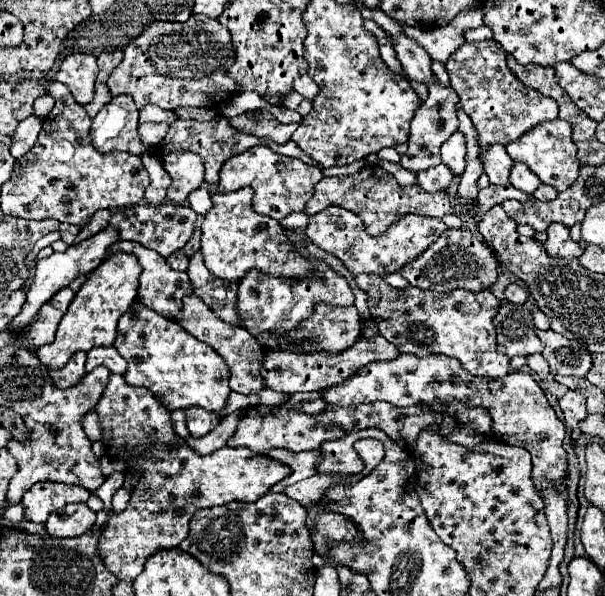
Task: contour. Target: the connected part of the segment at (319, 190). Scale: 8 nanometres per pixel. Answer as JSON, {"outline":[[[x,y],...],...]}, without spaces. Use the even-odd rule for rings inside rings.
{"outline":[[[365,165],[359,173],[349,175],[349,177],[323,177],[317,187],[313,197],[305,205],[307,215],[315,215],[329,205],[339,205],[343,209],[349,209],[351,213],[359,215],[365,231],[369,235],[379,235],[387,225],[393,225],[399,221],[403,215],[427,215],[427,217],[443,217],[447,213],[459,215],[459,217],[475,217],[477,213],[477,201],[467,201],[455,193],[449,191],[439,191],[439,193],[427,193],[419,189],[419,185],[407,185],[401,187],[391,173],[387,173],[379,165]]]}

